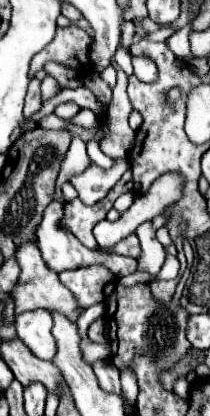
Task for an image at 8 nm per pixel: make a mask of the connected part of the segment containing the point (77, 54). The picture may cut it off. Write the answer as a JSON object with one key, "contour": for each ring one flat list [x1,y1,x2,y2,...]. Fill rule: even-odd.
{"contour":[[70,25,66,29,58,29,54,39,40,51,34,55,32,63,30,63,30,79,36,77,38,69,44,69,44,65,48,61,66,65,74,71,88,71,90,69,90,59,88,59,88,47,90,47,92,39,88,37,88,33,76,25]]}

